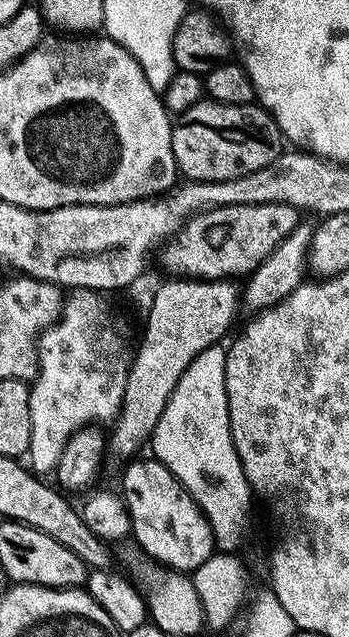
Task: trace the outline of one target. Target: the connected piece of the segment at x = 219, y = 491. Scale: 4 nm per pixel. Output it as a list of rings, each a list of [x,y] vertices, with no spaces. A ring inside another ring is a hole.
[[[223,346],[209,347],[193,359],[188,369],[181,374],[151,435],[150,449],[153,456],[161,461],[173,475],[182,482],[182,487],[193,497],[210,521],[213,529],[214,546],[221,552],[238,551],[244,541],[250,501],[254,499],[250,483],[244,477],[239,454],[231,437],[228,417],[226,389],[226,353]]]

